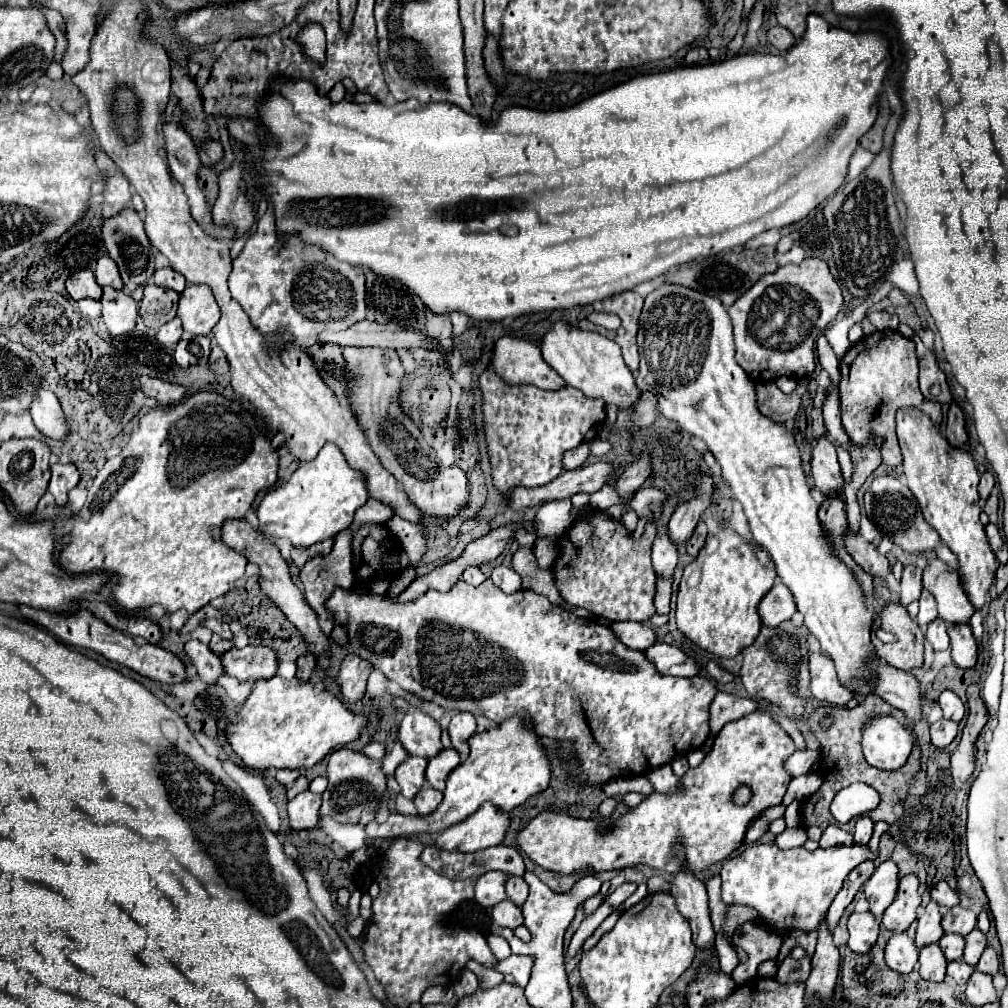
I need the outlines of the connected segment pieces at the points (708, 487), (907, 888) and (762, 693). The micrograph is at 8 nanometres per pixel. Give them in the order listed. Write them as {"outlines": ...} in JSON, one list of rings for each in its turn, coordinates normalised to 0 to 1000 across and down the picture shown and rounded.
{"outlines":[[[[694,468],[694,476],[688,482],[688,492],[679,496],[677,500],[673,500],[673,504],[669,506],[669,510],[663,518],[665,534],[669,536],[669,540],[673,540],[673,542],[681,540],[681,536],[685,534],[685,530],[688,528],[688,524],[694,516],[694,510],[704,502],[706,486],[708,486],[708,476]]],[[[901,867],[893,871],[893,879],[889,885],[887,895],[879,901],[875,919],[885,925],[899,925],[901,919],[909,913],[909,901],[913,899],[913,885],[911,885],[911,871]]],[[[786,615],[776,617],[776,621],[762,623],[756,621],[752,633],[746,641],[736,645],[738,657],[734,663],[734,675],[744,688],[744,692],[760,694],[768,702],[776,704],[780,710],[796,712],[800,696],[804,690],[804,665],[802,665],[802,625],[800,621],[790,621]]]]}

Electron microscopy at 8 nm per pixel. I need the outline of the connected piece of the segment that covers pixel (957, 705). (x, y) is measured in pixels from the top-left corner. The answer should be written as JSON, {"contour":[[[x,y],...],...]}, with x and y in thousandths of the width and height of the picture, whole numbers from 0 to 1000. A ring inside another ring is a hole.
{"contour":[[[937,685],[933,688],[931,696],[933,696],[935,704],[937,704],[937,712],[942,712],[946,716],[952,716],[956,712],[956,698],[944,685]]]}

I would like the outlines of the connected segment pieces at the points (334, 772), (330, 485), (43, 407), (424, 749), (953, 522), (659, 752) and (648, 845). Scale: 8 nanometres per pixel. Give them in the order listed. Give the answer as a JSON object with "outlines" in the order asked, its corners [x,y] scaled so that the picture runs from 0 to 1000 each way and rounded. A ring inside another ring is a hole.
{"outlines":[[[[339,742],[339,746],[331,746],[325,756],[325,782],[319,788],[317,812],[327,810],[337,817],[355,817],[361,806],[375,804],[381,790],[385,790],[385,786],[379,756],[369,754],[359,746]]],[[[323,440],[312,456],[300,458],[286,478],[262,492],[256,504],[256,518],[264,534],[288,534],[292,542],[310,542],[343,526],[351,516],[351,508],[363,496],[365,484],[361,470],[345,462],[333,440]]],[[[48,385],[38,387],[38,391],[34,393],[34,399],[30,403],[30,411],[32,411],[36,425],[44,433],[48,433],[52,437],[67,435],[65,413],[62,411],[62,403],[60,403],[58,395]]],[[[411,690],[405,694],[407,704],[401,706],[401,712],[397,716],[397,736],[409,750],[419,752],[431,752],[438,744],[437,736],[437,720],[431,712],[427,712],[419,702],[415,692]]],[[[903,407],[891,413],[889,431],[897,450],[897,472],[901,474],[901,484],[907,488],[919,518],[933,530],[935,538],[948,550],[952,563],[952,575],[958,591],[968,605],[978,601],[978,591],[982,587],[990,558],[980,540],[976,522],[972,520],[970,502],[970,466],[966,454],[956,444],[944,444],[925,417],[913,409]]],[[[484,573],[480,575],[476,581],[466,581],[460,575],[452,577],[450,583],[446,587],[433,587],[433,585],[425,585],[421,591],[409,595],[409,597],[393,597],[393,593],[389,591],[371,591],[371,589],[355,589],[351,585],[333,585],[327,595],[323,597],[323,601],[333,609],[333,619],[339,619],[345,623],[345,645],[355,649],[357,653],[365,655],[371,663],[379,665],[381,671],[385,675],[391,675],[393,679],[397,679],[403,687],[409,687],[425,696],[431,696],[442,704],[456,704],[456,706],[466,706],[466,708],[478,708],[486,714],[490,714],[492,718],[500,716],[502,712],[522,704],[524,710],[530,716],[530,724],[532,728],[538,728],[542,732],[548,734],[567,734],[569,736],[569,744],[571,744],[571,752],[575,756],[575,762],[563,768],[563,774],[575,778],[575,780],[591,780],[591,778],[601,778],[605,772],[629,772],[629,770],[641,770],[643,766],[665,758],[667,754],[671,754],[673,750],[681,750],[683,746],[688,746],[692,742],[698,740],[698,736],[704,730],[704,698],[712,687],[712,681],[708,675],[698,673],[698,671],[690,671],[690,673],[671,673],[671,671],[657,671],[653,669],[651,661],[641,653],[639,647],[635,645],[625,645],[621,641],[617,641],[617,637],[613,637],[613,631],[605,625],[605,621],[601,619],[593,619],[589,615],[583,613],[575,613],[563,605],[560,605],[558,601],[546,599],[546,595],[538,589],[532,589],[528,585],[512,585],[510,589],[500,589],[494,581],[490,581],[490,577]]],[[[750,704],[730,716],[722,716],[712,726],[712,730],[708,732],[708,740],[698,750],[696,758],[690,762],[685,762],[675,772],[671,786],[665,786],[665,788],[649,786],[641,794],[637,794],[631,802],[615,810],[607,819],[599,819],[599,821],[595,821],[591,813],[567,812],[567,810],[554,808],[554,806],[538,806],[514,827],[514,839],[534,859],[548,863],[548,865],[558,865],[558,867],[567,867],[567,865],[581,863],[581,861],[585,861],[587,865],[617,863],[621,859],[635,859],[635,857],[659,863],[663,867],[671,867],[671,863],[677,863],[677,861],[688,867],[696,865],[704,861],[706,857],[720,853],[726,845],[730,845],[736,839],[736,833],[738,833],[738,827],[744,815],[750,813],[760,802],[772,800],[776,796],[780,782],[786,774],[778,758],[788,744],[790,740],[786,732],[764,712],[764,708]],[[734,780],[742,780],[746,786],[744,796],[736,800],[728,798],[726,794],[728,784],[732,784]],[[671,837],[677,839],[679,853],[673,853],[669,849],[667,843]]]]}

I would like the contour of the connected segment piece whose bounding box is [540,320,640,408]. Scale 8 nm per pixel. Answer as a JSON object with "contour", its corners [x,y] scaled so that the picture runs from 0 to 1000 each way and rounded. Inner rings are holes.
{"contour":[[[554,317],[548,319],[538,333],[536,347],[540,357],[565,379],[565,383],[577,387],[585,395],[597,395],[603,401],[613,401],[613,405],[625,405],[635,393],[635,387],[629,383],[629,373],[617,357],[615,343],[591,329],[579,329],[562,317]]]}

